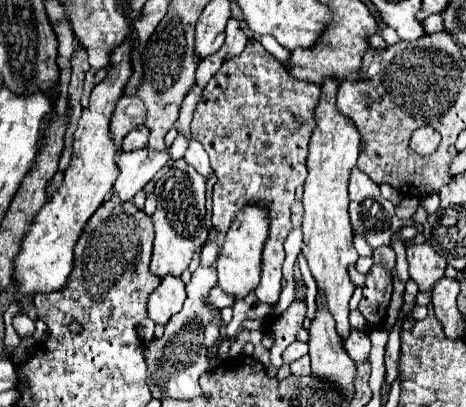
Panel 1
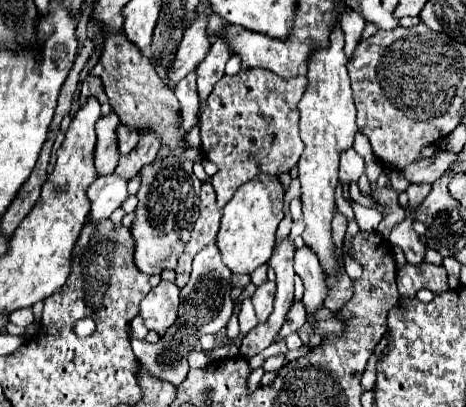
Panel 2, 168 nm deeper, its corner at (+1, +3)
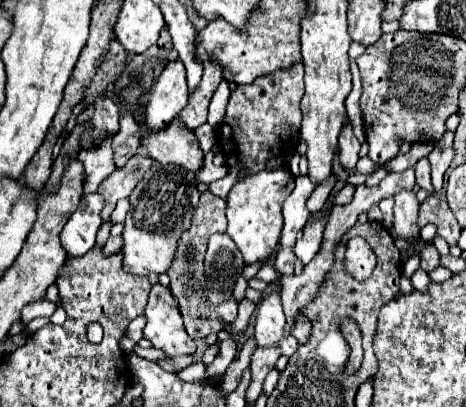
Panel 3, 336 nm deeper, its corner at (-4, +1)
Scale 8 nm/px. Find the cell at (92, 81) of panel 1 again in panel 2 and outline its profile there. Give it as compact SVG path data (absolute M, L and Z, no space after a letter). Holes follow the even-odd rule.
M89 75L83 81L83 87L81 87L81 105L85 105L85 101L89 97L95 97L101 103L101 115L109 115L111 113L111 107L107 103L107 97L105 97L105 91L103 91L103 85L101 85L101 79L99 77Z

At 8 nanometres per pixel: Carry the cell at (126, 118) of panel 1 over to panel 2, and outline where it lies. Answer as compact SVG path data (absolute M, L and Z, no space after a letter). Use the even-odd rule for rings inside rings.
M111 113L107 117L99 117L99 121L95 123L95 131L97 131L95 169L97 169L99 177L113 173L113 169L117 167L119 151L117 151L117 141L115 141L115 129L119 123L121 121L115 113Z

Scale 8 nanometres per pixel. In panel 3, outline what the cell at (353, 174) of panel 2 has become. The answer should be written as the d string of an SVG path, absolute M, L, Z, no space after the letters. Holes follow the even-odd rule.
M350 125L344 127L344 131L340 133L338 143L340 143L340 163L342 163L342 167L354 169L358 159L360 159L360 155L358 155L360 153L360 141L352 135Z

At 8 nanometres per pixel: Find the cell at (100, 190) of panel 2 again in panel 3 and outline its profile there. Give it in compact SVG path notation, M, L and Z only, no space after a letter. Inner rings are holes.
M96 191L96 193L88 193L88 195L82 197L78 209L72 213L72 217L68 219L68 225L62 231L62 243L64 243L66 251L68 251L68 255L80 257L80 255L84 255L86 251L90 251L94 247L96 233L98 233L98 229L102 225L102 217L100 217L102 209L104 209L104 195L102 193Z

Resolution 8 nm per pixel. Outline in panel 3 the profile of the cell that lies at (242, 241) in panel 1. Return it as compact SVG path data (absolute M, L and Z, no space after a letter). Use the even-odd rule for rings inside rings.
M258 171L254 175L248 175L248 179L242 179L232 187L228 193L228 207L226 207L226 217L228 217L228 237L236 243L238 251L244 257L246 265L254 265L260 261L266 261L274 251L280 241L280 207L284 199L292 193L294 187L294 177L290 171Z

